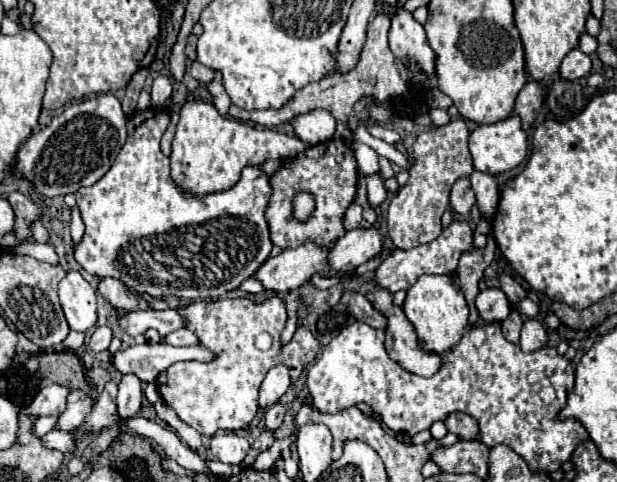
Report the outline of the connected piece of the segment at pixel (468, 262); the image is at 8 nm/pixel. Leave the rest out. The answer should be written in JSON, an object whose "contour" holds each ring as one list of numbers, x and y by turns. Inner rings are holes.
{"contour":[[488,236,488,246,484,250,472,248,468,254,462,254,458,270,454,274,454,282,458,284,464,296,468,298,468,304,470,304,470,322,472,324,476,324,478,318,480,318,478,310,474,306,476,294,480,292,478,290,478,282,480,282,484,270,488,268,488,264,494,260,494,256,496,256,494,250,496,250,496,242,494,242,492,236]]}

